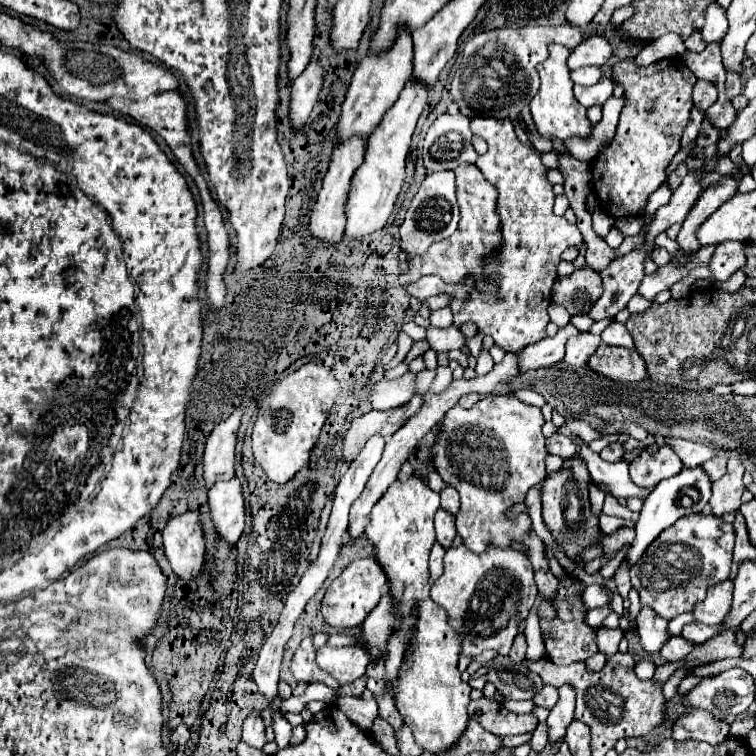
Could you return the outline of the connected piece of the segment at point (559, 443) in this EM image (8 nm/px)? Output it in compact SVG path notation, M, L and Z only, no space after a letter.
M551 435L551 437L547 437L547 451L553 455L559 455L563 459L569 459L577 453L577 447L565 435Z

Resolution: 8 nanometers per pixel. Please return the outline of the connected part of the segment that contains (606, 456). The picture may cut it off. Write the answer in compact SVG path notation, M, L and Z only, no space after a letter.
M615 441L615 443L609 443L601 453L601 459L605 461L619 461L623 457L623 443L621 441Z

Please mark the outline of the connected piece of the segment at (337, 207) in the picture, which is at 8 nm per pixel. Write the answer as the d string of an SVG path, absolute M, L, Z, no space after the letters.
M351 139L351 143L343 143L339 151L333 151L333 161L329 165L327 175L323 177L323 185L319 191L319 197L313 205L311 219L309 219L309 233L317 241L325 241L327 245L337 245L343 237L343 203L347 201L347 187L351 181L351 175L363 163L363 151L365 151L365 141L361 139Z

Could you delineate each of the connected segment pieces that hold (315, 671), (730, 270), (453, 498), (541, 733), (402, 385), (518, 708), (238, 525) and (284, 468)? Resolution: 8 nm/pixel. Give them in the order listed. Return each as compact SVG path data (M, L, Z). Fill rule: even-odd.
M311 637L303 639L301 645L297 647L293 659L291 659L291 673L299 683L315 683L321 681L325 685L329 685L331 689L337 689L341 683L337 683L331 675L327 675L325 671L321 671L315 663L315 649L313 649L313 641Z
M727 241L715 249L715 253L709 261L709 271L717 283L727 281L737 269L743 267L743 263L745 263L743 245L745 243L739 243L739 241L737 243Z
M447 485L441 493L441 507L447 509L449 513L457 513L459 511L459 493L455 491L455 487Z
M539 723L537 725L537 729L533 731L533 739L529 741L529 745L531 745L531 749L535 751L535 753L539 753L545 745L547 745L547 725L545 723Z
M405 373L397 379L381 379L371 387L369 403L373 409L395 409L405 405L415 395L415 373Z
M499 691L495 695L501 697L503 699L503 707L513 711L513 713L531 713L531 709L533 709L533 701L511 701L505 695L501 695Z
M235 477L215 483L215 487L209 489L209 509L219 539L233 547L245 527L245 503L241 485Z
M309 361L263 397L257 421L253 425L253 455L263 467L265 475L275 483L287 483L307 461L321 427L329 415L331 405L339 395L339 381L329 367L317 361Z

